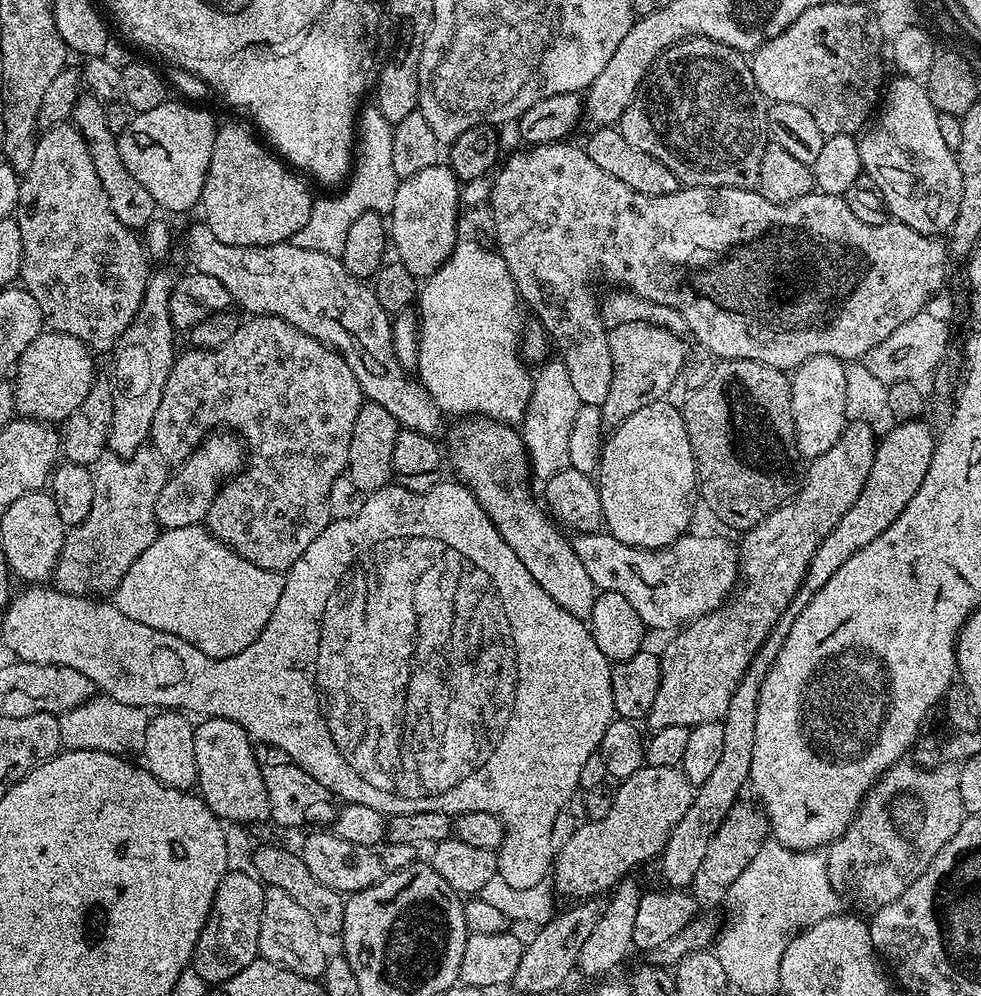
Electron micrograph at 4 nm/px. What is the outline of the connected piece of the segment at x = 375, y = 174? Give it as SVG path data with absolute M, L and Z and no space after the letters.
M375 106L365 107L358 116L358 155L350 172L350 179L343 185L341 196L324 196L313 199L310 219L298 234L294 234L291 243L306 250L318 250L322 254L340 256L346 246L346 230L350 222L367 212L377 211L376 200L387 201L390 193L400 185L394 174L394 161L391 148L394 146L394 125L380 113Z

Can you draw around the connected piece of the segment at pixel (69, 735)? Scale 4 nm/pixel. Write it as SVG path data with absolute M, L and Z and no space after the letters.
M97 694L92 699L87 700L82 706L74 706L74 710L66 710L58 716L58 734L60 743L69 752L74 750L94 750L95 752L109 752L115 756L127 757L128 752L139 753L144 747L146 738L146 726L149 717L142 714L141 709L131 708L128 704L123 704L117 700L111 700L109 696Z

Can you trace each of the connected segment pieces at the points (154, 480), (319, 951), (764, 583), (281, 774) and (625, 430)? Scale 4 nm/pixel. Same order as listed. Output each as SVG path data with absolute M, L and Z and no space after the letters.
M145 446L132 456L114 456L109 455L107 458L95 465L92 477L94 478L94 503L90 505L90 514L86 514L86 518L82 518L80 524L73 524L67 529L64 537L64 545L58 554L58 562L56 568L52 572L52 580L54 587L60 592L66 594L74 594L75 596L86 596L89 598L108 598L113 595L118 586L118 582L122 582L122 578L126 578L126 570L130 570L130 566L134 566L134 558L138 558L138 554L142 554L142 550L146 550L146 546L150 546L150 542L154 542L158 535L158 525L156 523L156 515L154 514L154 502L158 502L158 494L162 494L162 486L167 482L170 472L166 467L165 461L151 447Z
M265 887L262 922L258 930L258 950L263 959L299 976L320 978L323 977L330 955L329 949L324 949L323 943L325 941L318 926L314 926L314 918L306 914L303 906L298 906L298 902L294 902L294 898L286 894L286 890Z
M856 418L845 424L844 433L840 435L838 442L834 442L834 446L830 446L830 450L826 450L826 454L822 454L818 458L814 458L807 465L808 476L806 472L806 475L802 480L802 487L797 491L796 495L793 496L787 504L784 504L778 510L774 510L766 518L762 518L762 522L758 522L758 526L754 526L753 528L748 529L747 532L743 533L741 540L744 541L739 541L738 544L738 551L740 553L739 575L742 579L739 581L734 595L713 612L708 612L705 616L697 616L695 620L683 625L683 627L673 635L677 636L665 646L664 652L661 651L659 653L660 685L658 686L658 694L654 697L654 706L650 709L646 717L646 724L649 724L649 729L655 730L657 728L665 728L666 726L686 726L689 729L696 724L701 724L702 722L714 722L715 720L723 721L724 715L726 714L726 706L730 706L730 697L734 695L734 690L738 686L738 682L742 678L742 674L746 674L746 670L750 666L750 662L754 658L754 654L762 646L762 642L766 642L766 638L774 630L774 626L778 622L778 618L782 618L782 614L786 610L786 606L790 606L790 602L794 598L794 594L800 588L801 584L803 584L804 575L810 566L810 558L814 558L814 554L818 550L818 546L822 546L822 542L826 538L826 534L830 534L830 530L834 530L834 526L838 526L838 522L842 517L844 517L846 510L850 510L850 506L854 506L854 502L858 502L858 494L862 494L862 490L866 486L866 478L870 474L870 466L874 462L877 443L878 435L864 418Z
M257 747L256 761L262 772L262 782L266 782L266 794L270 798L271 823L281 824L284 828L300 828L303 824L328 826L335 821L338 804L332 791L322 786L318 778L306 774L302 766L285 759L285 754L280 748Z
M663 399L656 400L650 405L643 406L640 410L630 414L618 427L611 429L610 435L604 441L604 453L600 455L600 466L598 469L598 483L600 486L600 497L602 498L602 514L607 531L618 542L629 544L635 548L651 548L653 550L664 548L667 544L672 544L678 537L685 535L689 531L688 523L692 520L692 507L698 504L698 489L696 486L696 463L694 454L690 450L690 438L686 434L684 417L681 409L670 406Z

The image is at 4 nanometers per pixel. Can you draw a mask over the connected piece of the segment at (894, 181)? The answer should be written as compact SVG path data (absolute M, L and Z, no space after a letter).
M916 78L897 79L887 85L886 95L875 117L876 125L874 120L859 137L860 167L867 176L874 178L874 186L878 186L889 213L899 223L918 230L918 234L940 238L951 228L954 218L958 218L958 206L962 202L962 173L958 170L955 151L946 146L946 138L942 138L938 131L940 113L930 102L927 87Z

